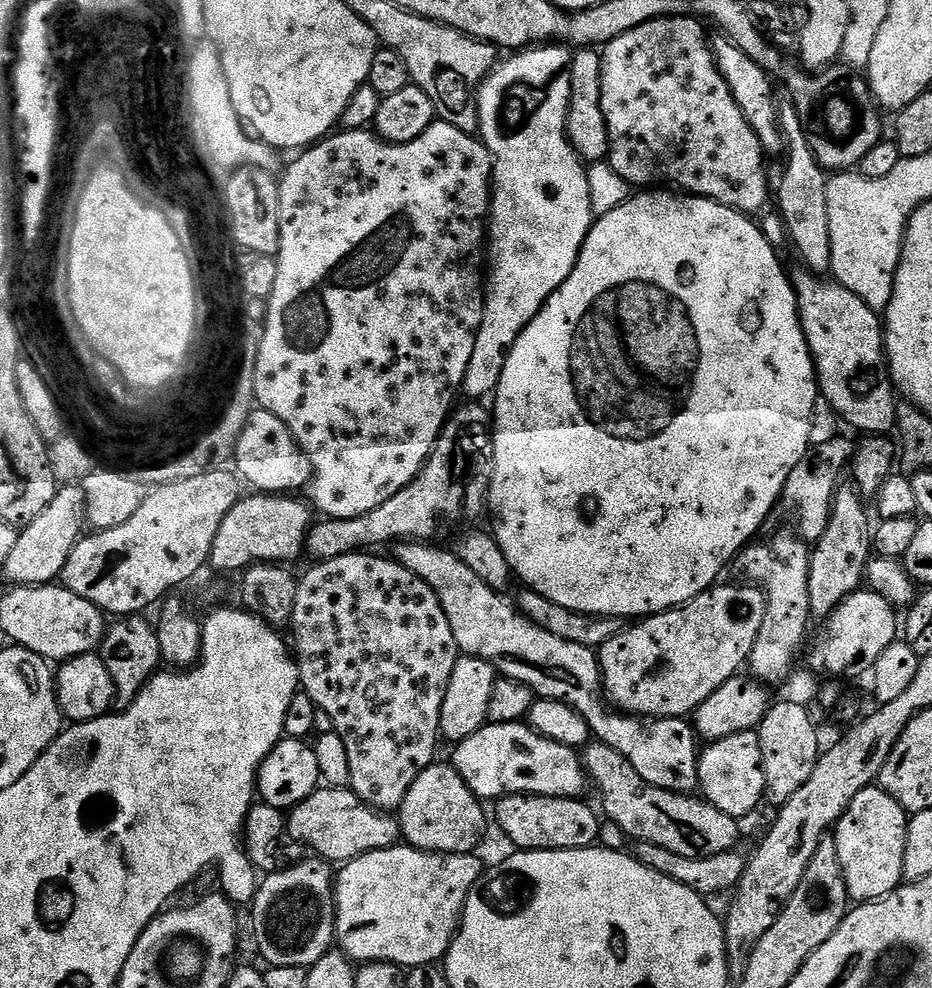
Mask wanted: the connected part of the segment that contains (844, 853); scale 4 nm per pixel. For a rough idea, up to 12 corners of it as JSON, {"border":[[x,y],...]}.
{"border":[[863,788],[836,823],[849,901],[904,880],[909,813]]}

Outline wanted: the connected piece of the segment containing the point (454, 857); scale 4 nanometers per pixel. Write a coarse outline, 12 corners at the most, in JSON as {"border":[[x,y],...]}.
{"border":[[374,850],[334,876],[335,943],[405,970],[447,957],[485,864]]}

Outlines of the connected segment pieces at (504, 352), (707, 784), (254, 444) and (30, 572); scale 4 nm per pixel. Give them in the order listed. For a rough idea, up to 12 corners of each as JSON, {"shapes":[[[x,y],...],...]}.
{"shapes":[[[570,52],[501,59],[484,317],[463,395],[491,397],[594,217],[564,127]],[[759,731],[699,753],[699,791],[745,818],[765,799]],[[249,414],[235,471],[260,494],[307,489],[312,467],[282,418]],[[57,487],[19,529],[2,576],[53,583],[86,528],[83,487]]]}

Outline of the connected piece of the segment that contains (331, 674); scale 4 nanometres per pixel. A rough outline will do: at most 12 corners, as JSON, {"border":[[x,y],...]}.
{"border":[[367,551],[299,577],[300,686],[352,793],[395,813],[461,658],[436,592]]}

